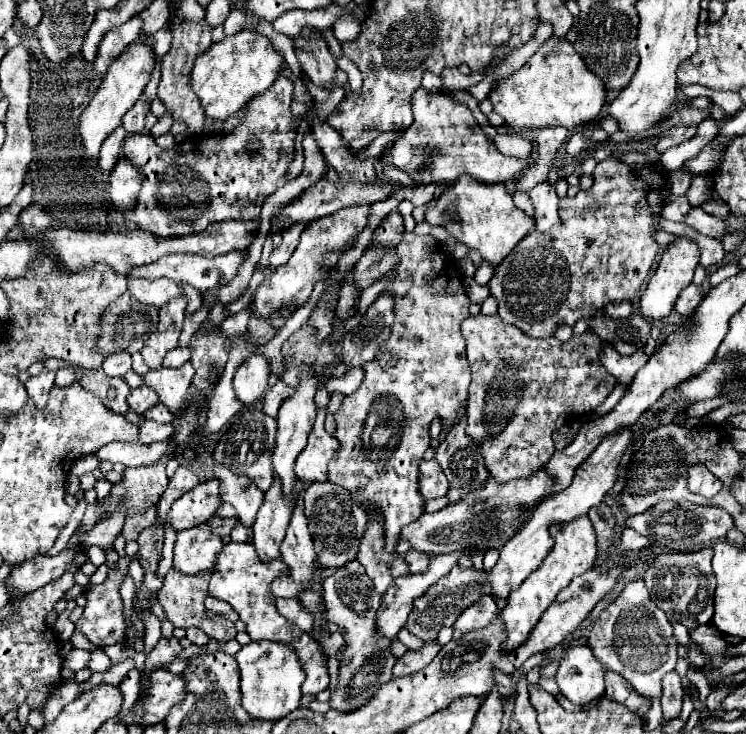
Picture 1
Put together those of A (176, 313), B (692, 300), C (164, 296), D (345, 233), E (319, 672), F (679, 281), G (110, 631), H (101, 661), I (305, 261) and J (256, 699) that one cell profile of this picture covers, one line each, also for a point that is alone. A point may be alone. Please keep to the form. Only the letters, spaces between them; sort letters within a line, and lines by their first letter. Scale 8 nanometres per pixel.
A
B
C
D I
E
F
G
H
J

